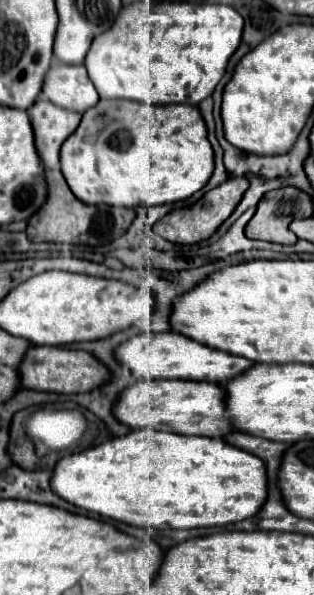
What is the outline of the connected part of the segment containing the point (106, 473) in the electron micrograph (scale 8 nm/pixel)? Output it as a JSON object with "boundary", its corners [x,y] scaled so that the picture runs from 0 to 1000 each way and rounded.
{"boundary":[[[430,721],[411,731],[360,734],[322,748],[264,755],[258,761],[194,768],[162,795],[162,822],[182,835],[252,855],[404,882],[487,889],[615,889],[697,886],[806,869],[850,835],[850,802],[844,778],[825,768],[755,755],[710,738]]]}

